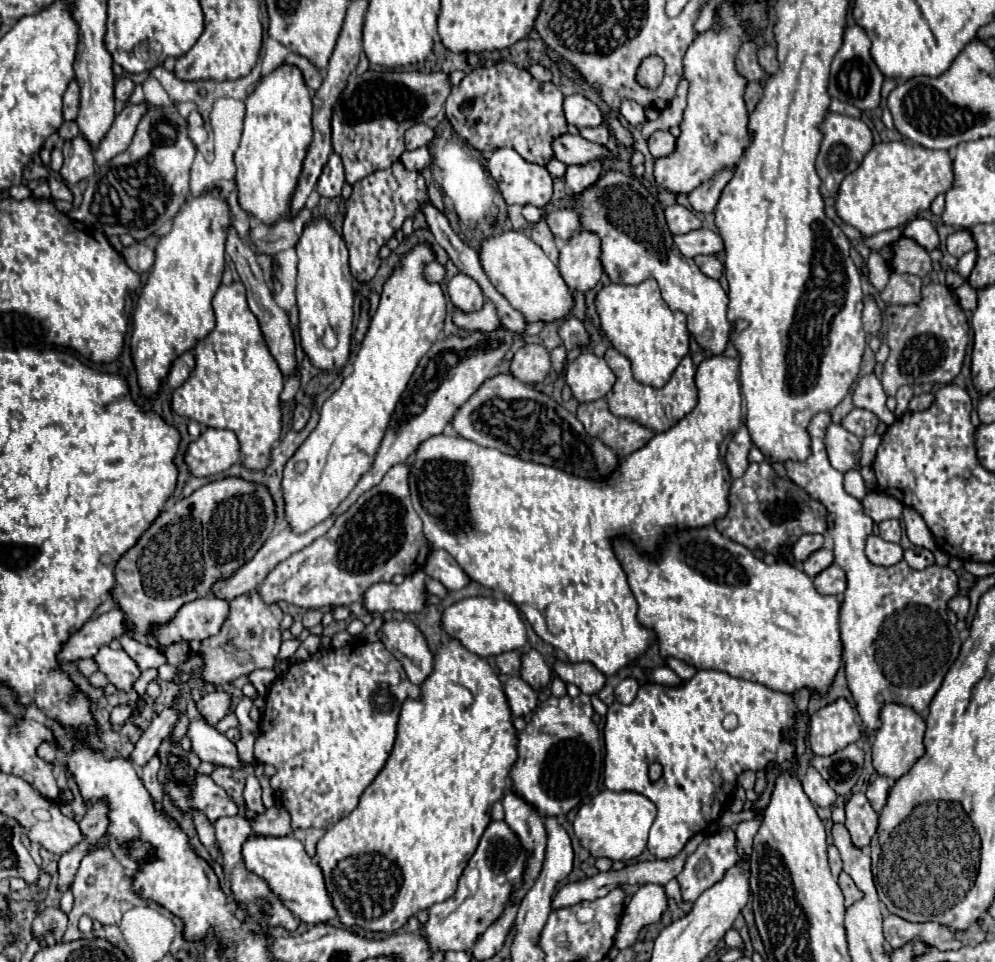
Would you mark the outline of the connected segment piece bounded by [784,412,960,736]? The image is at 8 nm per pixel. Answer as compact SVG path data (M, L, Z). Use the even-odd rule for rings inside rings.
M820 412L812 418L808 432L812 438L812 454L804 462L786 462L786 472L790 480L800 486L808 496L822 502L828 510L828 532L834 540L834 564L844 566L846 572L846 590L844 600L840 606L840 638L844 644L844 666L846 666L846 680L848 688L856 700L856 708L862 720L862 726L872 736L880 726L878 714L886 702L900 702L916 712L922 712L934 694L938 692L944 674L950 670L954 660L960 652L960 638L954 624L948 622L946 604L958 592L958 578L946 566L928 566L924 570L912 570L904 560L894 566L876 566L872 564L865 554L865 544L868 536L873 533L874 522L868 514L864 514L864 506L858 498L850 496L844 490L844 474L830 466L824 446L824 434L828 424L832 422L828 412Z

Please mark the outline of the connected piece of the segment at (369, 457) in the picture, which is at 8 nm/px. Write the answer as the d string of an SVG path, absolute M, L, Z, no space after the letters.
M418 242L412 250L408 250L400 260L394 272L388 276L382 288L380 304L376 314L372 316L370 328L360 344L358 356L352 364L352 372L342 380L342 386L324 402L320 410L320 422L310 432L310 436L300 444L294 456L284 466L282 478L282 496L284 496L284 518L288 520L294 534L304 534L316 524L324 522L334 514L340 502L354 490L362 474L372 468L380 442L386 434L390 416L406 390L406 384L416 370L420 358L430 350L430 346L442 336L444 316L446 316L446 298L440 284L432 284L424 278L424 268L436 258L432 244Z

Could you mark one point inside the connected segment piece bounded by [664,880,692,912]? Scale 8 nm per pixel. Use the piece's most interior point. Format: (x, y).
(672, 889)

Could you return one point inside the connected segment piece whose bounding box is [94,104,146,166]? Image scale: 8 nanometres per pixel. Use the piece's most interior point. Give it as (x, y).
(120, 135)

